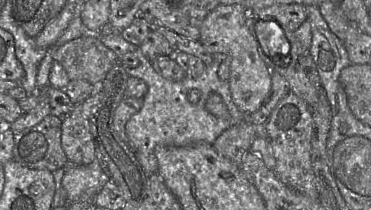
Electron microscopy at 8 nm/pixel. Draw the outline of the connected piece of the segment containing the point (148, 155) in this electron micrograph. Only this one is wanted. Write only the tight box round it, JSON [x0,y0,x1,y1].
[100,33,247,180]

